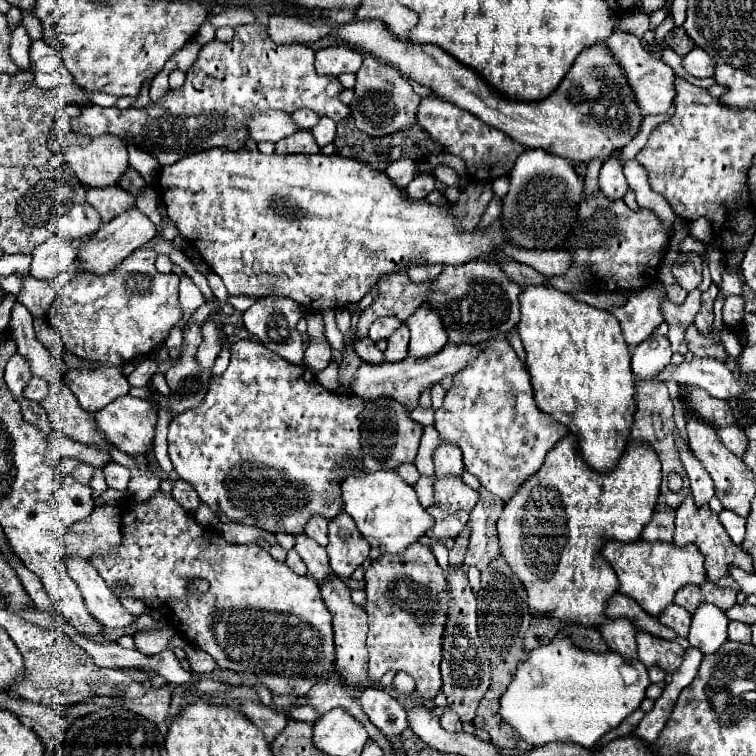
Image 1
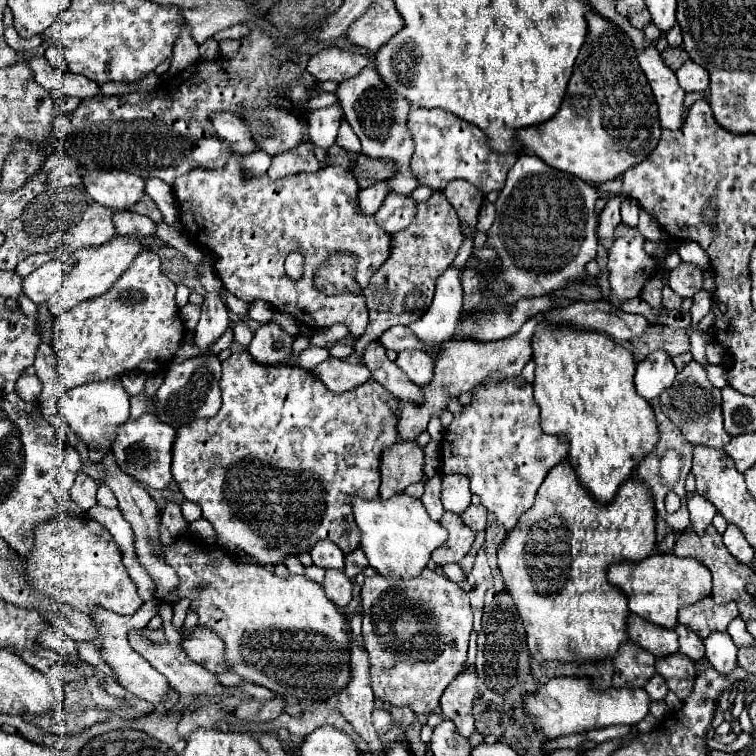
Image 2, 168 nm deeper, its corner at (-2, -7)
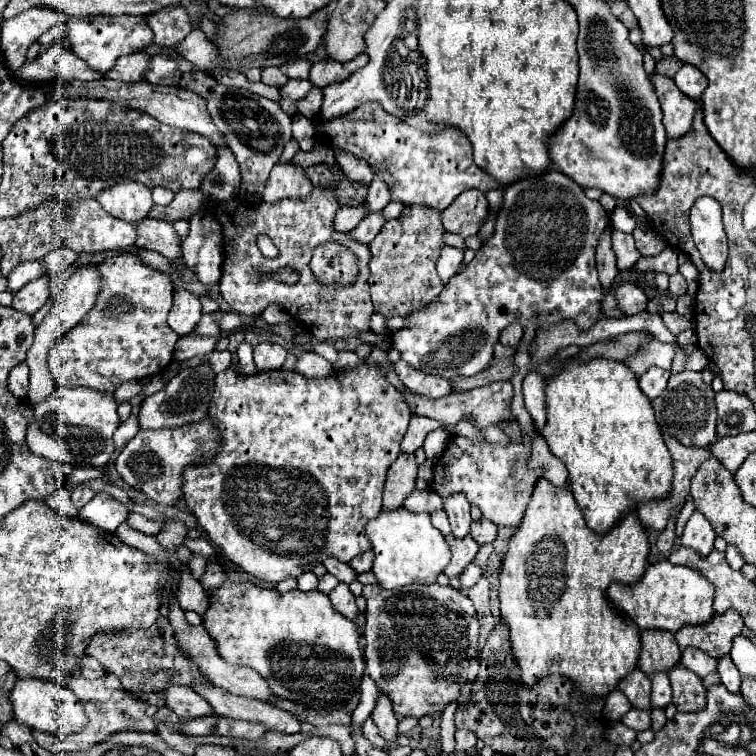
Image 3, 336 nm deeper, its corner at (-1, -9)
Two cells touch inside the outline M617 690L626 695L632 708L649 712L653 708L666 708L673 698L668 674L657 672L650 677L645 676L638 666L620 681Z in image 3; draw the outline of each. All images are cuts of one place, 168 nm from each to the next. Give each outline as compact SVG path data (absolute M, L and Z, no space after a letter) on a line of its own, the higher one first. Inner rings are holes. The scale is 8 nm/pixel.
M638 666L628 673L618 684L617 690L622 691L631 703L632 708L651 712L651 678L645 676Z
M655 673L651 678L651 702L653 708L666 708L672 703L673 689L670 678L665 673Z

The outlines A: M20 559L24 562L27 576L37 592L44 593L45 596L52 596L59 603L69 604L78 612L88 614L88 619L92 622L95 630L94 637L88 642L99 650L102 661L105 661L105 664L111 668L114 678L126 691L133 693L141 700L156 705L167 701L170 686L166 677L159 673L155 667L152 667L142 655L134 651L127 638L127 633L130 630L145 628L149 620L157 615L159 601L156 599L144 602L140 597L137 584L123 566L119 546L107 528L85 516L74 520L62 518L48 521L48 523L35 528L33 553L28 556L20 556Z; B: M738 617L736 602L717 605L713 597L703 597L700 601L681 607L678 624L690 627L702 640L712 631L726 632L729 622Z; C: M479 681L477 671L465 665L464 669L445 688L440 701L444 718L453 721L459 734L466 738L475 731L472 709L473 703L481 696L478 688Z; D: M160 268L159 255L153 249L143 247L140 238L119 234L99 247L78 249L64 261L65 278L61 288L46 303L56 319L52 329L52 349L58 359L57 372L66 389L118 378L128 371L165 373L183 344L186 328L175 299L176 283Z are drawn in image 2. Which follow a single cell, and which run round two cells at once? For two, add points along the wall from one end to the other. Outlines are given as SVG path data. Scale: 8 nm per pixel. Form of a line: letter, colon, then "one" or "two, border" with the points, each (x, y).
A: two, border (144, 602), (130, 615), (119, 614), (99, 606), (94, 606), (87, 613)
B: one
C: one
D: two, border (145, 249), (134, 258), (107, 290), (75, 304), (55, 318)

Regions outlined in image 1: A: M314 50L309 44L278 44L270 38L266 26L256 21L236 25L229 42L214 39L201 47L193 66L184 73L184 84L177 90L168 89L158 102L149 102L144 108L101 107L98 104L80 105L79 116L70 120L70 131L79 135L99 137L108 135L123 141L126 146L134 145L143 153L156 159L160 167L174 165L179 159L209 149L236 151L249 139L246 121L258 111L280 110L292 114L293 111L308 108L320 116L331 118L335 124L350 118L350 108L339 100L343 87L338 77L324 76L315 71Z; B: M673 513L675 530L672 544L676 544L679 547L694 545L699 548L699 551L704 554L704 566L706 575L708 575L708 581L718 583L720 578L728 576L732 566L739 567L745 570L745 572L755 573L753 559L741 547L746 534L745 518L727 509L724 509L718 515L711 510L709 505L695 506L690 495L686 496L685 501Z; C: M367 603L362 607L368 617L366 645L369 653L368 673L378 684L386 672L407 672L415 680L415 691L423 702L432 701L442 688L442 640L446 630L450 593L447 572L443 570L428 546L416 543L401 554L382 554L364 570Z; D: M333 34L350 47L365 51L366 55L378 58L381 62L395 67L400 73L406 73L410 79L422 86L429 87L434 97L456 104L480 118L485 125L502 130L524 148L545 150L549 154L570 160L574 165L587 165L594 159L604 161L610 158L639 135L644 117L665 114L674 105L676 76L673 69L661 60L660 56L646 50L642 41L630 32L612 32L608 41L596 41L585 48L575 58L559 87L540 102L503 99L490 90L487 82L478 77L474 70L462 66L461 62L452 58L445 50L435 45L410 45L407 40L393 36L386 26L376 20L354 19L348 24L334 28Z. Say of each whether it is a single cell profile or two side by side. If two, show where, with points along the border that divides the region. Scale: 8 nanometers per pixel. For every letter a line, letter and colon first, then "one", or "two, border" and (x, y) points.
A: one
B: two, border (718, 515), (725, 533), (736, 545), (740, 546)
C: one
D: two, border (606, 41), (606, 46), (622, 67), (637, 105), (644, 116)

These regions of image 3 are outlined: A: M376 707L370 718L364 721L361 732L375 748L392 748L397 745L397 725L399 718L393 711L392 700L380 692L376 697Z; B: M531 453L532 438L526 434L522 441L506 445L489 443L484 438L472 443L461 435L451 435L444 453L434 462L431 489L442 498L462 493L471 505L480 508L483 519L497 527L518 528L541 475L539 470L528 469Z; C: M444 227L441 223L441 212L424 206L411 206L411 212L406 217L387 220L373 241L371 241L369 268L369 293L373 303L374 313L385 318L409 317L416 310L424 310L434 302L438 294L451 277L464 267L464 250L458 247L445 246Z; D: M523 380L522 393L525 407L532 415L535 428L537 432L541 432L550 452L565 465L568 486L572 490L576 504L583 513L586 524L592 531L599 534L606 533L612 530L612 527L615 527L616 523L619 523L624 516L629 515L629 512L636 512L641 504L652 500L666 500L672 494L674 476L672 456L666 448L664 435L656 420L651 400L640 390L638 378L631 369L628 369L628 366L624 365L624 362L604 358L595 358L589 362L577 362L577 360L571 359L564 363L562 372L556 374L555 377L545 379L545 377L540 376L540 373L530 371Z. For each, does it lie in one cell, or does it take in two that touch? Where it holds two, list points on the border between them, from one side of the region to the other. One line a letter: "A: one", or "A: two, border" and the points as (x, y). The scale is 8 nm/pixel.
A: two, border (371, 717), (378, 731), (385, 745)
B: one
C: two, border (444, 245), (435, 264), (437, 275), (444, 284)
D: two, border (545, 379), (546, 420), (541, 432)

